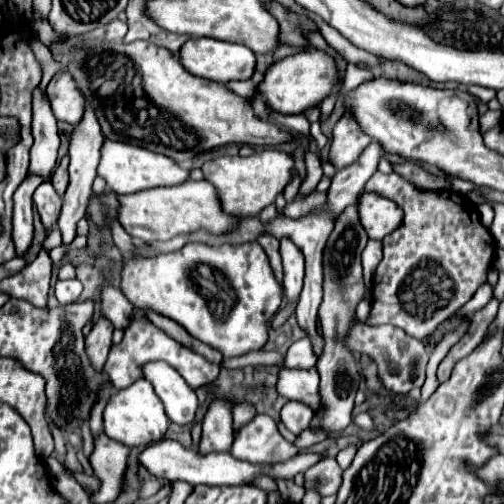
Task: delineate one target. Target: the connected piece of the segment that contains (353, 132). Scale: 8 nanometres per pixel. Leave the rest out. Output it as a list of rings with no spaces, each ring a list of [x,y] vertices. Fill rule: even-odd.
[[[347,115],[341,117],[333,129],[333,139],[329,149],[329,157],[333,157],[333,167],[343,169],[353,161],[357,161],[357,157],[369,143],[371,139],[359,129],[355,121],[351,121]]]

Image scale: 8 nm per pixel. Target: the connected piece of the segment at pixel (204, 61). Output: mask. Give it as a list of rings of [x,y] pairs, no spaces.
[[[201,37],[201,39],[189,39],[181,49],[179,49],[179,61],[181,65],[203,79],[227,83],[227,81],[241,81],[249,79],[255,71],[255,53],[247,49],[245,45],[233,45],[227,41],[217,41],[211,37]]]

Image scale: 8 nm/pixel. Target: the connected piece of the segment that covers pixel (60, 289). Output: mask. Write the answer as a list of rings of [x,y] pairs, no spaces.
[[[67,279],[67,281],[57,281],[55,283],[55,297],[59,299],[61,305],[77,301],[81,291],[83,291],[83,285],[81,285],[79,279]]]

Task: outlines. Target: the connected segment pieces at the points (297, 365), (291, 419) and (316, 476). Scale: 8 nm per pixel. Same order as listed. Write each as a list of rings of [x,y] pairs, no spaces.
[[[307,337],[295,341],[285,355],[287,369],[311,369],[311,367],[315,367],[315,363],[317,363],[317,357],[315,357],[311,341]]]
[[[287,401],[281,409],[281,419],[285,427],[297,435],[309,427],[313,419],[313,409],[309,405],[303,405],[301,401]]]
[[[325,457],[305,473],[303,487],[315,489],[321,495],[335,495],[341,487],[341,473],[343,469],[337,465],[337,461],[333,457]]]

